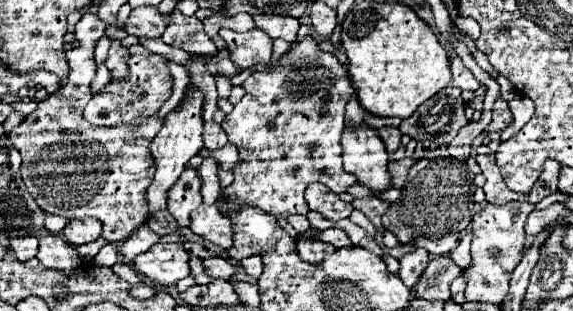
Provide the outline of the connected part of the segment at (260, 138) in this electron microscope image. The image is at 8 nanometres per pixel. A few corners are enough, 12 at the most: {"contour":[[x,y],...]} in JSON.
{"contour":[[315,37],[243,83],[225,205],[307,215],[345,193],[347,69]]}

